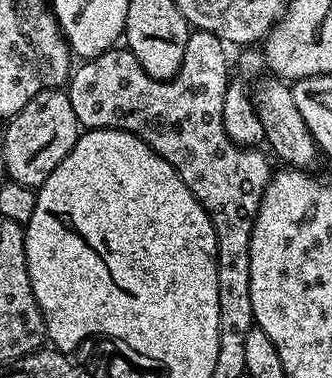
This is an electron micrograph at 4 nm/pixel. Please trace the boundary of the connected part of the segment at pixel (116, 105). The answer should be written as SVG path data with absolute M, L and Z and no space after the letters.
M111 48L99 54L98 57L92 58L81 63L82 67L75 69L68 78L68 93L70 95L70 103L72 104L72 112L78 117L79 127L89 128L92 130L127 130L130 134L135 134L138 138L145 140L152 149L156 151L164 160L168 160L168 164L174 166L174 171L184 180L184 184L192 192L192 196L200 203L210 215L210 223L214 229L216 236L216 288L222 286L222 307L218 309L218 322L246 322L249 318L254 322L252 312L252 300L249 299L249 240L250 228L252 225L252 216L258 213L258 200L264 189L264 184L269 182L272 177L272 169L266 163L266 158L261 154L258 148L237 148L229 141L225 134L225 128L220 130L210 130L210 134L194 134L194 130L186 130L186 118L182 118L182 114L154 114L154 110L150 110L150 102L154 102L154 98L150 98L150 94L154 94L154 86L150 86L150 81L146 82L149 76L142 78L144 71L138 66L138 62L134 59L134 55L129 49Z

